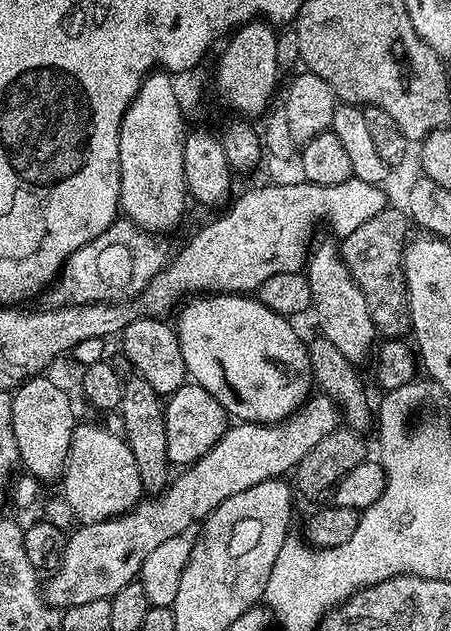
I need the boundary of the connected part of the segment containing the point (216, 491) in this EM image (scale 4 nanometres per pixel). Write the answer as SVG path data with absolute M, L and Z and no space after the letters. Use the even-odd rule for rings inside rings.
M315 395L289 419L281 420L278 424L232 423L227 433L215 443L213 450L207 452L197 463L184 467L180 471L183 473L176 480L174 477L163 492L140 500L134 508L112 520L79 524L76 532L66 537L58 568L48 575L51 576L48 580L46 577L42 585L47 603L53 608L66 610L73 606L82 606L84 602L110 600L117 594L117 590L136 583L141 566L145 566L145 558L149 558L149 554L153 554L153 550L157 550L161 542L169 542L169 538L184 535L188 531L186 528L194 529L206 520L217 506L221 506L225 498L233 498L233 494L241 494L241 490L249 490L249 486L257 486L257 482L277 480L294 473L301 458L305 458L305 454L309 454L309 450L313 450L313 446L317 446L317 442L321 442L325 434L335 431L341 424L340 406L327 395Z

